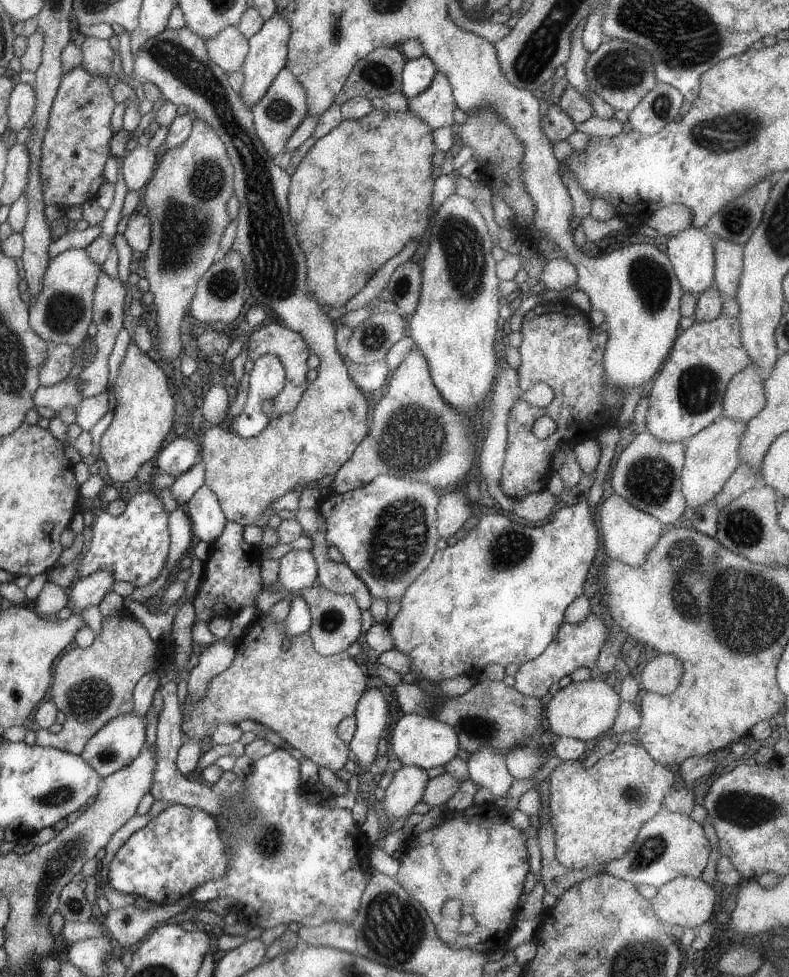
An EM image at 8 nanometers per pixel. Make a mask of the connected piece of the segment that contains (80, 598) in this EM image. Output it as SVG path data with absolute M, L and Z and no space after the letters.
M99 569L91 574L75 580L72 586L67 590L68 603L67 608L77 608L83 610L90 605L97 605L104 594L111 591L113 570Z

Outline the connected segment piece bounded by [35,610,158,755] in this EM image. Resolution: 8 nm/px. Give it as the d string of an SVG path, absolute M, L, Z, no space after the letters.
M121 610L102 617L101 632L90 646L71 645L52 672L49 692L56 708L65 714L63 728L57 733L40 730L35 744L79 755L88 738L109 719L132 710L132 690L146 672L155 671L158 648L141 623Z

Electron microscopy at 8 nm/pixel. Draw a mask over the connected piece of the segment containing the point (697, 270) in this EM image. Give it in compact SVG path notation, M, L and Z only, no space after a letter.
M691 224L667 240L665 254L684 292L700 293L712 286L713 236Z

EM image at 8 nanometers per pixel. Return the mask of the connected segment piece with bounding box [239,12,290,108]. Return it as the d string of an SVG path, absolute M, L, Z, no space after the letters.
M277 12L263 21L261 28L248 38L248 51L245 55L240 72L243 76L241 90L239 92L242 103L250 108L263 94L266 88L273 82L275 75L286 66L286 54L288 51L288 36L290 26Z

